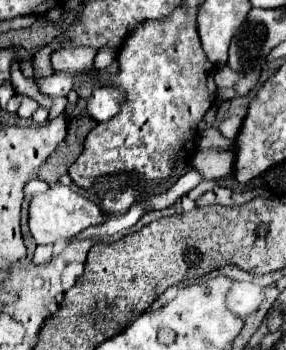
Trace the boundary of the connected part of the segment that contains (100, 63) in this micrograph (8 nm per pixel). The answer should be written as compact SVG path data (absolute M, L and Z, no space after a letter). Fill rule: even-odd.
M103 48L103 50L95 56L95 68L97 68L97 70L105 70L105 68L109 68L109 66L115 62L115 58L117 58L117 52L115 52L115 50Z

